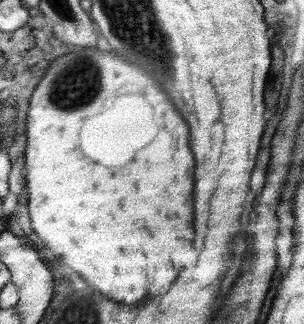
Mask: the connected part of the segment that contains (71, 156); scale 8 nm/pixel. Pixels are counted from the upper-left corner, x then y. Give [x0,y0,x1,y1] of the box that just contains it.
[23,45,195,305]

